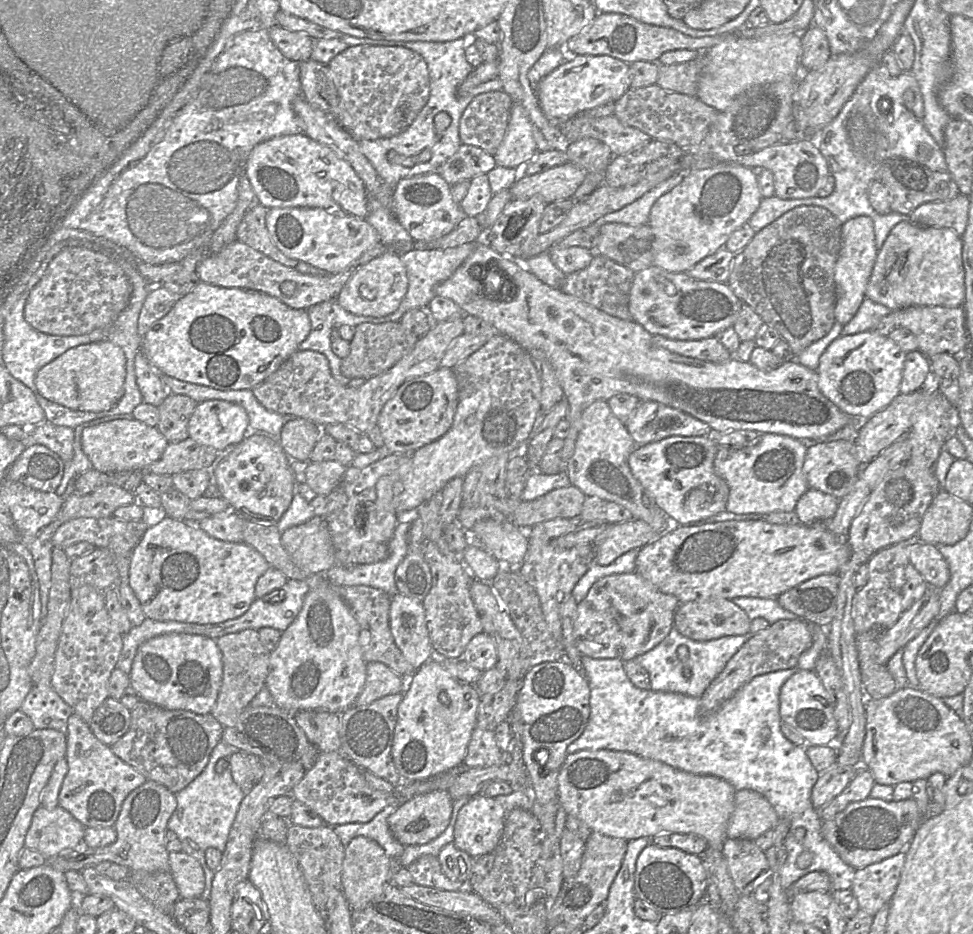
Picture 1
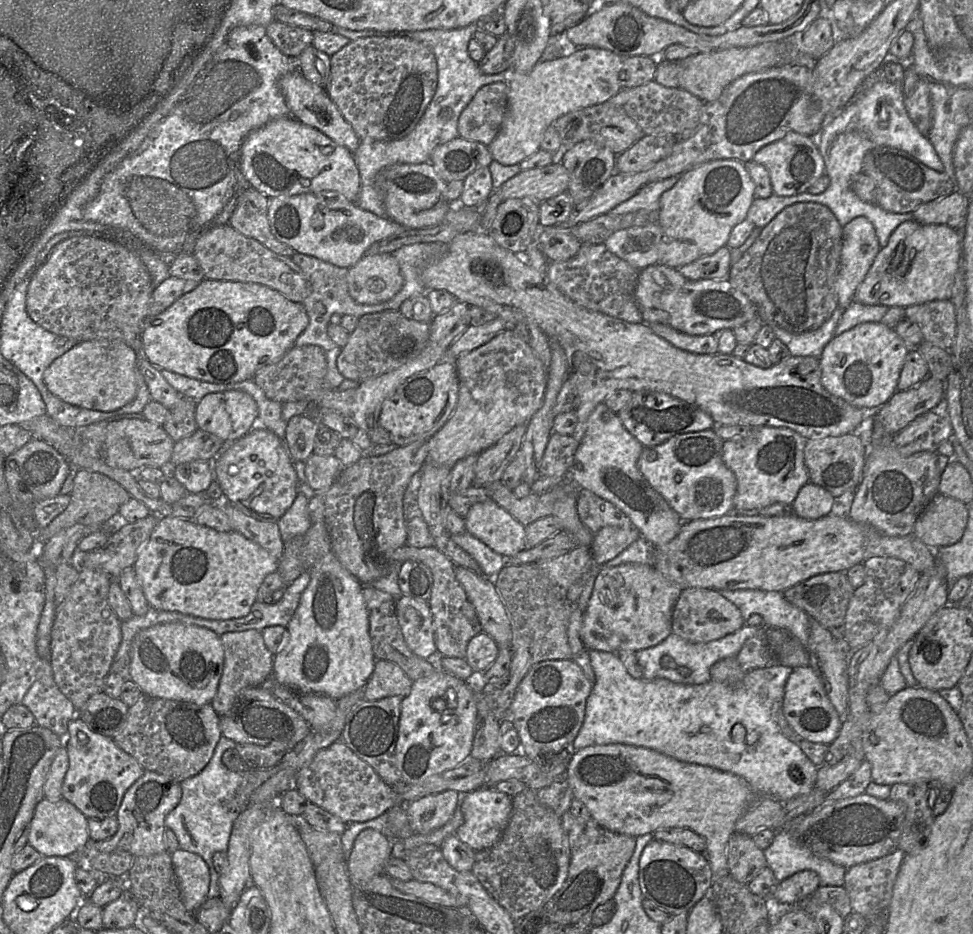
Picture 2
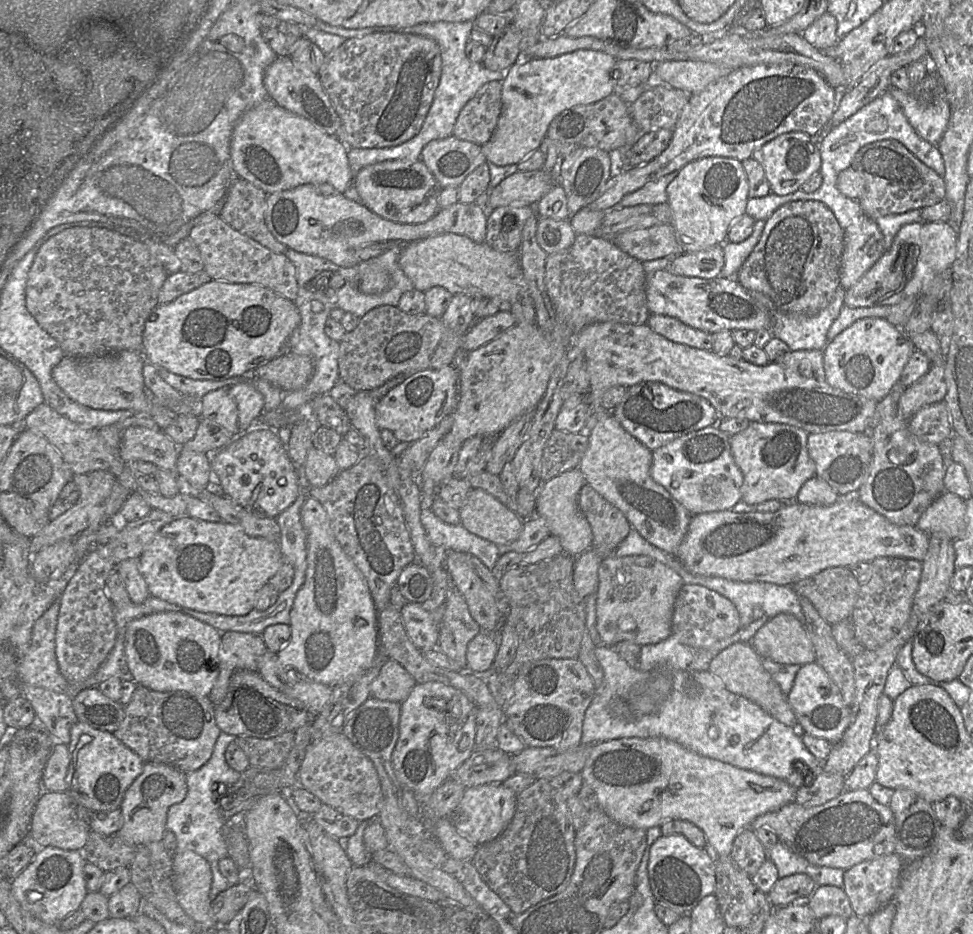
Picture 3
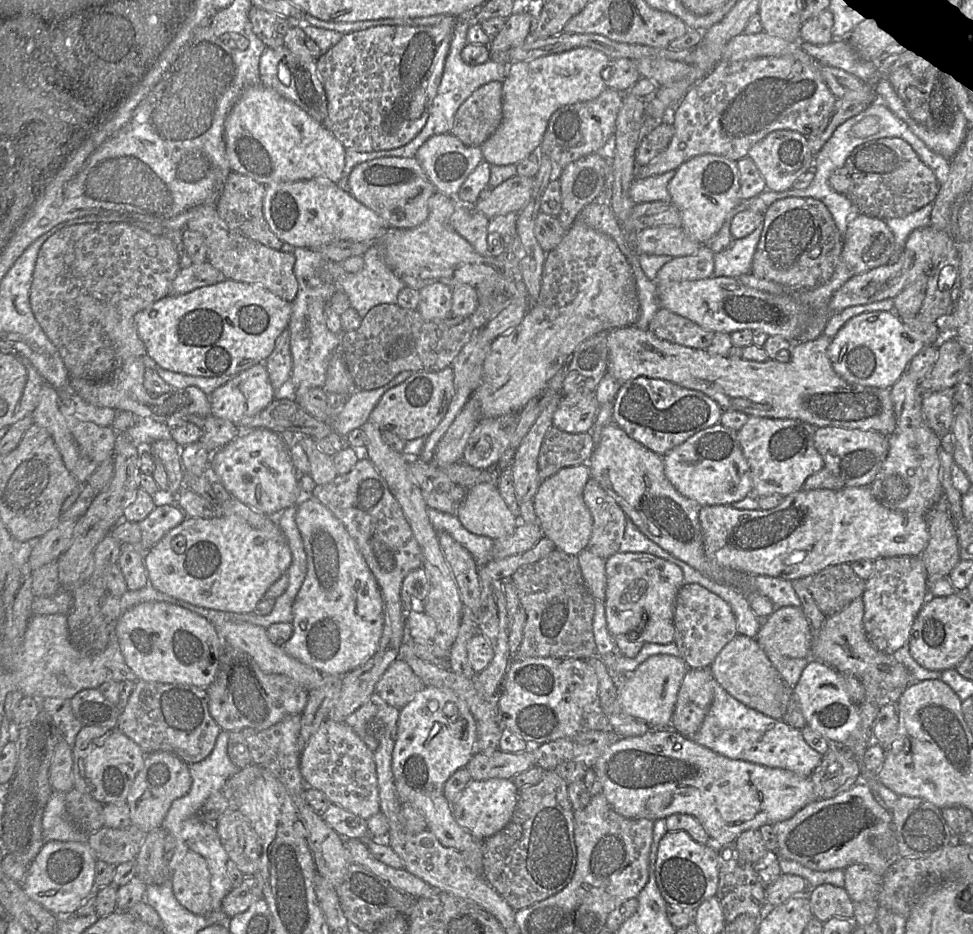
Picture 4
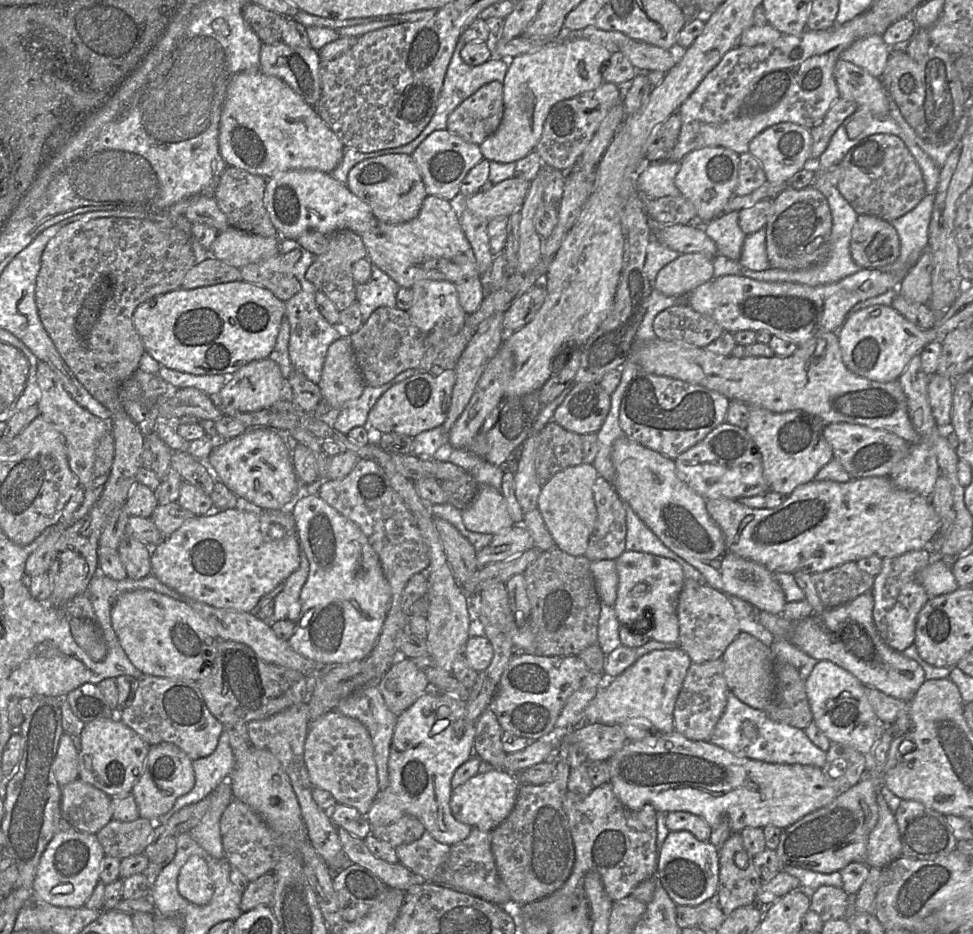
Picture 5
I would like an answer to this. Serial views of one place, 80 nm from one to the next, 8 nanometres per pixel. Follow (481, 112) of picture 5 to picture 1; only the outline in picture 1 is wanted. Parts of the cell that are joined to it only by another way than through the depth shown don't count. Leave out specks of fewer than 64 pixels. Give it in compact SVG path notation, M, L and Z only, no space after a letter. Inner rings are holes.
M503 90L485 92L474 97L460 118L461 143L479 147L494 156L505 136L512 106L513 100Z

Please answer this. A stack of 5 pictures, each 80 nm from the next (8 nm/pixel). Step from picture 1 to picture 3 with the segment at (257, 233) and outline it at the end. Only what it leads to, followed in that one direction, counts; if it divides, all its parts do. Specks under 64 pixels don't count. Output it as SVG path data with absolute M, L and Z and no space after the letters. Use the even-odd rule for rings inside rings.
M237 177L228 191L220 216L232 228L272 252L286 254L288 247L277 241L266 225L267 196L259 187Z

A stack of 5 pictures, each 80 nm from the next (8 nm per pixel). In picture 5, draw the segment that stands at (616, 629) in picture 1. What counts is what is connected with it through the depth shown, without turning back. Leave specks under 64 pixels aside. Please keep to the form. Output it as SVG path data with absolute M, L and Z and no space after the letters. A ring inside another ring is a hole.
M625 551L615 561L618 589L613 608L621 626L628 626L634 633L644 634L635 629L651 623L651 640L677 644L679 640L677 605L685 584L681 566L672 559L635 551Z

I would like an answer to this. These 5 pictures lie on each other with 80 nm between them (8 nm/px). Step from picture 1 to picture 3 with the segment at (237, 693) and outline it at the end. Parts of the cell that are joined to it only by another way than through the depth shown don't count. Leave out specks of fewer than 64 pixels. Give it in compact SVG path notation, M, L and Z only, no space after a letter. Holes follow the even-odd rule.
M228 631L222 632L221 637L219 674L208 696L214 706L223 700L235 672L259 672L259 658L268 650L259 634Z

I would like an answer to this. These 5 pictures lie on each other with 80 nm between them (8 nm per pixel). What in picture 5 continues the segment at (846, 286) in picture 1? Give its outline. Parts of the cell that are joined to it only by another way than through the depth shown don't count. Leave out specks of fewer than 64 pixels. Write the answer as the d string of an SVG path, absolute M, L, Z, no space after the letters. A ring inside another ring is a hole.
M858 215L851 232L850 254L861 269L880 269L893 264L900 254L898 233L890 222Z

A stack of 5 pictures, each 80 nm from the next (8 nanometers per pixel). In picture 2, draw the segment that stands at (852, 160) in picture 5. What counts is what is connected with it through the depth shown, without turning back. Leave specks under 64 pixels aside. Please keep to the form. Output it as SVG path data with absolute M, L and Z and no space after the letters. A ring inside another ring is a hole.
M876 146L863 159L862 172L876 185L876 204L888 212L912 213L921 204L951 195L957 190L944 171L936 172L905 151L888 146Z

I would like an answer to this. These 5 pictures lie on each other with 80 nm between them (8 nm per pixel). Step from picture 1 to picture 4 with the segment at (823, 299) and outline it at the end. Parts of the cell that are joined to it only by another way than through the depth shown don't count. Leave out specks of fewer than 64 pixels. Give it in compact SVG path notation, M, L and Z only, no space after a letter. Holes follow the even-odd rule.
M800 197L777 200L763 214L763 225L751 274L792 289L810 290L830 280L841 258L843 236L821 201Z

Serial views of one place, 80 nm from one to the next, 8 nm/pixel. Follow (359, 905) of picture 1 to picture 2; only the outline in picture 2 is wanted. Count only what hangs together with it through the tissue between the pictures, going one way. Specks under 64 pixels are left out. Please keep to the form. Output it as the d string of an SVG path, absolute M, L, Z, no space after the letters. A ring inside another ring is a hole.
M371 828L358 834L345 860L352 887L384 874L384 866L391 857L394 840Z

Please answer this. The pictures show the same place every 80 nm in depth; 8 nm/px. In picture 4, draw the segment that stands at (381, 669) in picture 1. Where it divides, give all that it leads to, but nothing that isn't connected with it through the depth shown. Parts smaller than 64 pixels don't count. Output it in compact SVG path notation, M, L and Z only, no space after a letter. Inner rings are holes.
M394 660L381 678L375 691L387 704L401 709L425 687L422 680L403 660Z

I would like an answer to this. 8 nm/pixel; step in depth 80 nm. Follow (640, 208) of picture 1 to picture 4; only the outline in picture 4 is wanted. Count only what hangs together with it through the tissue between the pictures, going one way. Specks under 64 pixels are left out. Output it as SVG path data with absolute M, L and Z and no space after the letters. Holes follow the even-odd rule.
M676 170L648 178L636 178L630 188L630 197L635 204L653 201L671 202L668 185Z

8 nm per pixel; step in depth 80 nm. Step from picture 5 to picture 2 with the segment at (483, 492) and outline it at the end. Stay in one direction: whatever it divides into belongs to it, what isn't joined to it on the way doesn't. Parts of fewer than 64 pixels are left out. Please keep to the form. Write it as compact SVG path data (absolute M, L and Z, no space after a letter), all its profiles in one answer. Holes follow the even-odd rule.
M494 500L473 504L464 522L466 531L503 558L511 558L525 550L525 526Z

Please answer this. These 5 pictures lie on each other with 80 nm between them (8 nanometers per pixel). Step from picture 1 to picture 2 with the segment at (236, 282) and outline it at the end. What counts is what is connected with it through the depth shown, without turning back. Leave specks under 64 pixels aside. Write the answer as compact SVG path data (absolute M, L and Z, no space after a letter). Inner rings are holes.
M229 224L204 230L195 241L194 256L203 270L204 278L208 280L260 284L300 304L311 293L309 282L291 258L272 252L258 241L237 232Z

